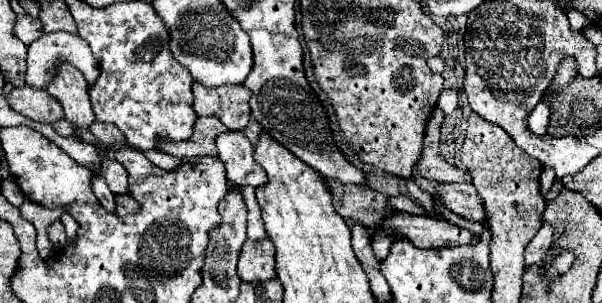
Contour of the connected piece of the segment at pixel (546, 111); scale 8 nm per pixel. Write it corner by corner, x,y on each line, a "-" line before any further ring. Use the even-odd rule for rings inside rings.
548,93
548,95
534,107
534,111
532,111
530,117
528,117
528,127
530,127
530,131
536,133
536,135
544,135
544,133
546,133
548,119
550,119
550,95
554,95
554,93

